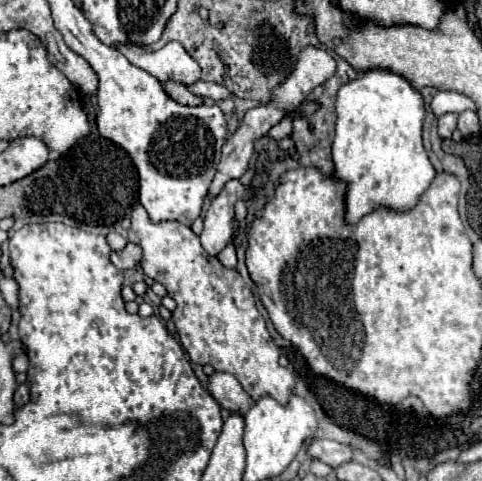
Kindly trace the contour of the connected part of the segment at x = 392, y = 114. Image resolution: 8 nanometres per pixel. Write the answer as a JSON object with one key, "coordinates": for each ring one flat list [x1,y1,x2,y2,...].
{"coordinates":[[368,70,364,74,360,74,356,80,344,84,338,92,338,100,336,100,336,114,338,114,338,120,336,120,336,138,332,142,332,162,334,162,334,174,332,178,346,184,346,194,344,194,344,220,346,224,356,224,362,216,378,210,378,208,388,208,392,212,398,212,398,214,406,214,414,208,414,204,418,204,420,196,426,192,426,188,430,188,436,172,424,152,424,146,422,146,422,122,424,122,424,100,420,96,420,92,416,88,412,88,402,76,396,76,388,70]]}

